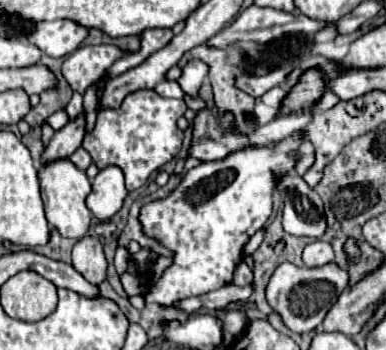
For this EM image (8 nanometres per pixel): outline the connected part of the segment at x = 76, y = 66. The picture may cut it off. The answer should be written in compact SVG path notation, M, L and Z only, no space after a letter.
M111 44L81 46L63 62L61 72L75 92L83 94L87 86L97 82L101 94L103 90L101 80L107 74L109 66L115 62L115 58L121 58L121 50L117 46Z

